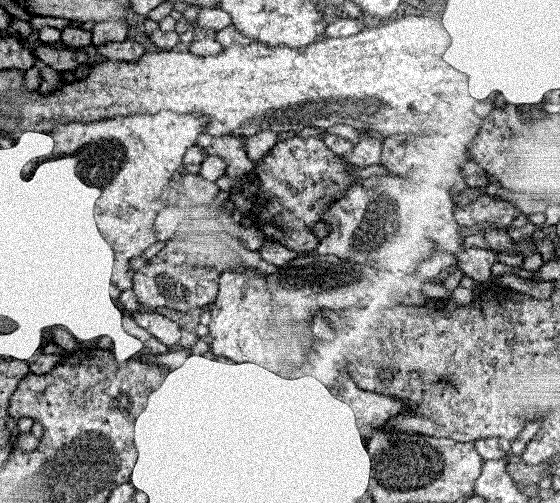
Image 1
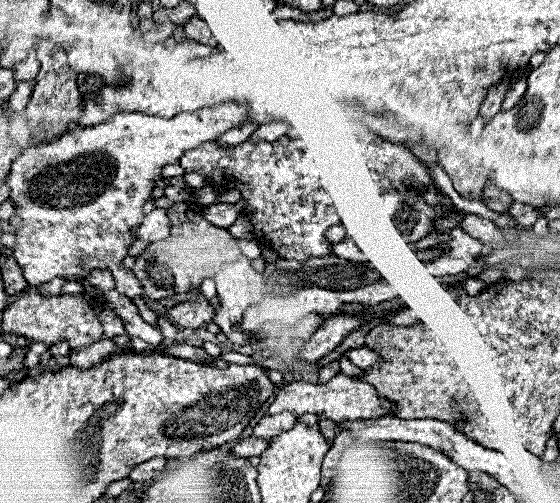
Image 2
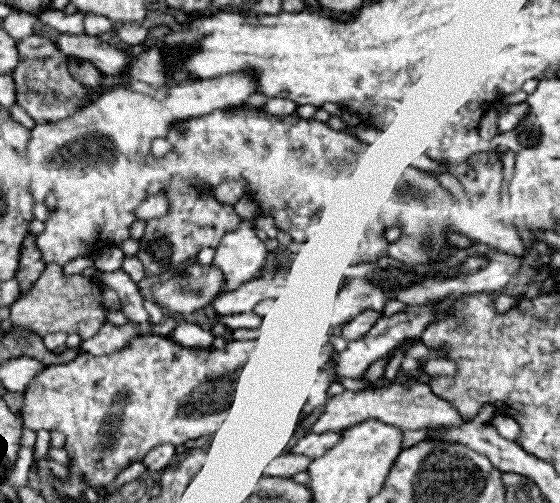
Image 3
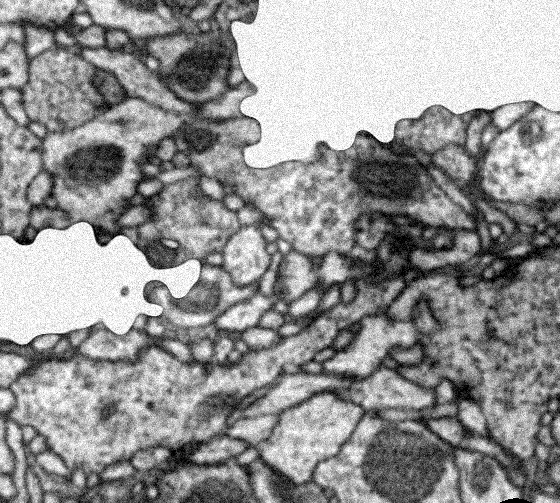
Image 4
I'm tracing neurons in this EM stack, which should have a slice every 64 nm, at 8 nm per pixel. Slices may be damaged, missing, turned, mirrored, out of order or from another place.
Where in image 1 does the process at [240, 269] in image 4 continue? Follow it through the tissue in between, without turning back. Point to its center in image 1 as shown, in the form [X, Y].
[240, 322]

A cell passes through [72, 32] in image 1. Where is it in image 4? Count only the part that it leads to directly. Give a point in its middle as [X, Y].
[90, 38]

